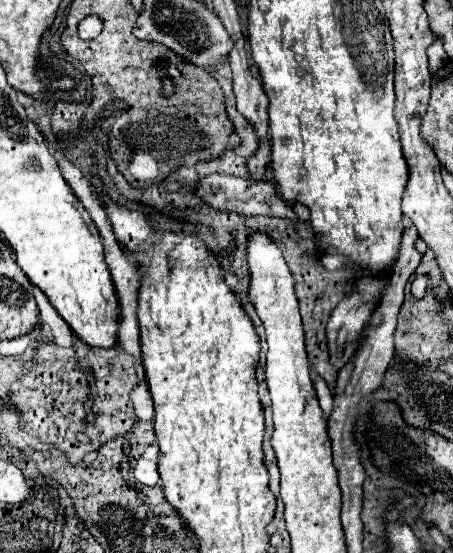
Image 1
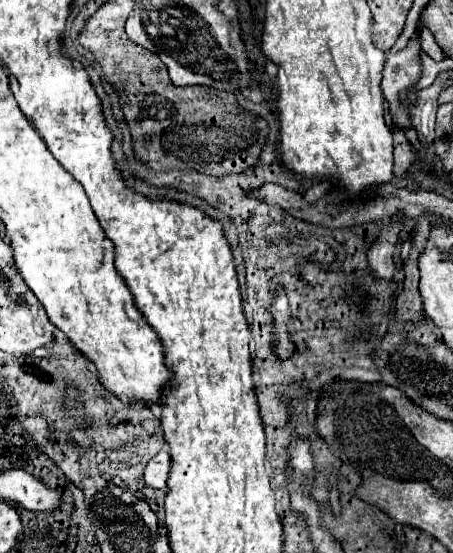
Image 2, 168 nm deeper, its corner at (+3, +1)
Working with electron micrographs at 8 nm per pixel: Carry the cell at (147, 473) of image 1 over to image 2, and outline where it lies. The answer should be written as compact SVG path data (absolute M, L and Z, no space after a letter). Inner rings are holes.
M160 451L144 469L146 485L150 485L154 489L166 489L168 471L170 471L170 455L168 455L168 451Z

